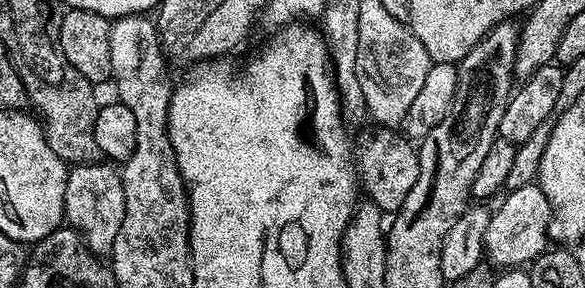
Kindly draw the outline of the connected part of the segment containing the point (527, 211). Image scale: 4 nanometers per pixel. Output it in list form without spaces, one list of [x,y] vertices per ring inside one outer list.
[[[537,184],[507,190],[502,198],[503,203],[491,210],[489,228],[485,228],[483,253],[492,267],[523,268],[548,249],[547,229],[551,223],[551,205],[545,192]]]

